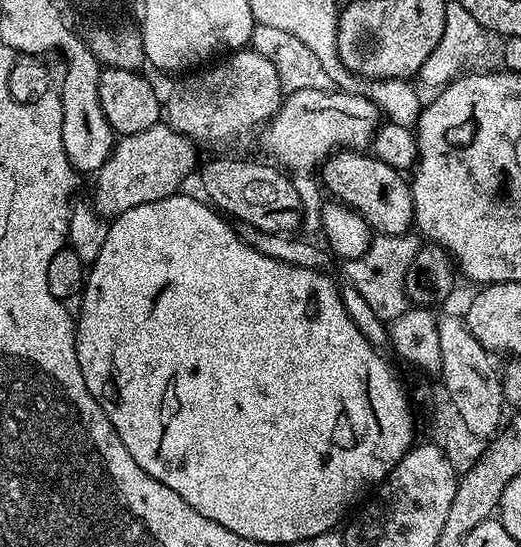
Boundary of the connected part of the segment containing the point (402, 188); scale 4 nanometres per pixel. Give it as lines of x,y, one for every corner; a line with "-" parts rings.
336,151
324,162
318,177
329,198
355,209
358,216
377,234
402,236
413,228
412,187
409,178
401,170
360,151

